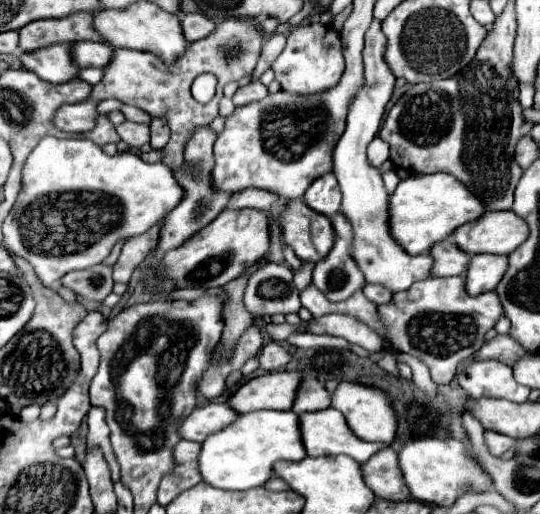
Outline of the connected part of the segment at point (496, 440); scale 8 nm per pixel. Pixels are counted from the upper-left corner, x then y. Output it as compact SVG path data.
M484 431L484 439L486 439L486 445L488 445L490 453L496 455L496 457L506 453L514 445L514 439L510 439L502 433L496 433L496 431Z

